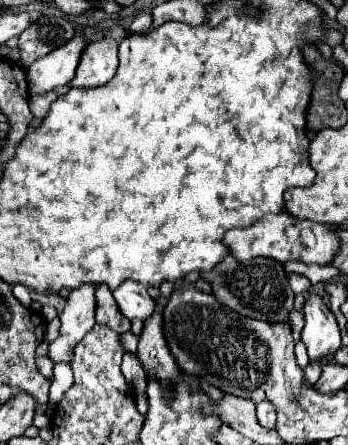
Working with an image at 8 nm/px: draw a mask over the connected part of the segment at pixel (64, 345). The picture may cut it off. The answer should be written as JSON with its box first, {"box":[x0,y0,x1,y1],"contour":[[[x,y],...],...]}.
{"box":[48,284,96,362],"contour":[[[82,284],[78,290],[72,290],[68,296],[68,302],[64,306],[64,312],[60,314],[60,334],[50,344],[48,358],[52,362],[70,362],[70,354],[74,344],[78,344],[96,324],[96,286],[94,284]]]}

